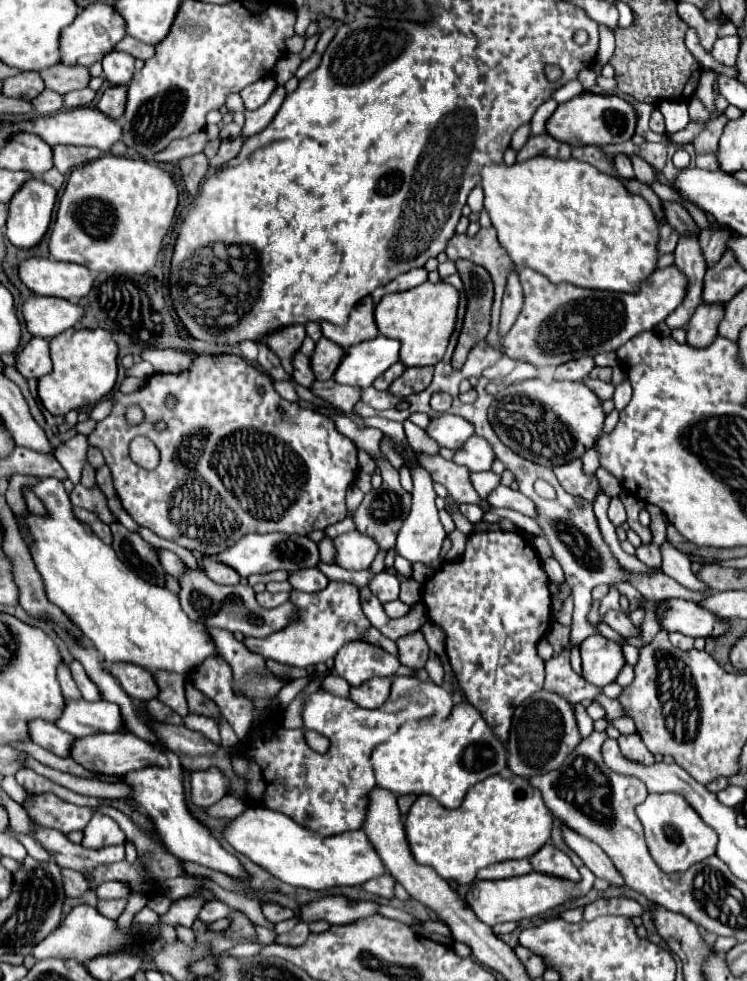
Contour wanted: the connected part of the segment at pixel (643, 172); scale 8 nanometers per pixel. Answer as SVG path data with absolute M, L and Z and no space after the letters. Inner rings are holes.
M627 155L629 159L631 159L631 163L633 163L633 169L635 169L635 177L639 179L639 181L645 181L645 183L651 183L653 179L655 179L655 175L653 175L653 169L651 169L651 165L649 163L645 163L641 157L637 157L637 155Z

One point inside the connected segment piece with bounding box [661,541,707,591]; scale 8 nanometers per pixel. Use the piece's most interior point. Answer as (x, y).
(675, 564)

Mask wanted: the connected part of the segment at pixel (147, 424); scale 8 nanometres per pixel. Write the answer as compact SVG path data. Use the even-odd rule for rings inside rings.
M197 355L187 371L181 371L181 373L153 373L149 377L149 381L141 389L137 389L135 393L129 393L129 395L125 395L121 391L115 391L113 393L113 409L111 409L109 417L105 417L101 423L97 423L93 433L87 435L87 441L89 441L89 445L97 447L103 453L105 463L111 469L113 485L115 485L115 491L117 491L117 495L121 499L123 509L141 527L147 527L153 533L157 533L159 537L175 541L181 547L185 547L189 551L199 551L203 555L217 555L217 551L225 551L225 547L231 547L233 543L237 543L237 539L241 539L247 533L273 533L273 531L279 531L279 533L307 535L307 533L311 533L315 529L325 529L325 527L329 527L333 523L343 521L345 515L347 515L345 491L353 483L355 473L357 473L357 449L347 437L343 437L335 429L335 425L333 425L333 421L329 421L329 417L321 415L317 411L311 411L311 409L301 409L295 403L289 403L289 401L281 399L277 395L275 387L273 387L273 381L261 369L257 369L255 365L247 363L245 359L241 359L237 355ZM257 387L263 387L263 395L257 391ZM169 397L175 399L175 407L167 407L167 399ZM133 403L139 405L145 411L145 421L141 425L137 425L137 427L133 427L133 425L129 425L125 421L125 407L133 405ZM157 421L165 421L167 429L157 431L155 429ZM137 435L149 437L155 443L155 447L159 449L161 461L159 461L157 469L147 471L147 469L135 465L129 459L129 443Z

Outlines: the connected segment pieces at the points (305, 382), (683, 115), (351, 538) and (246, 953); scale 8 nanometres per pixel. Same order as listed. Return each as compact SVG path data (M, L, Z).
M297 353L297 355L293 357L293 365L295 365L295 371L293 371L295 383L299 383L299 385L303 385L303 387L309 389L309 387L313 385L313 381L315 381L315 375L313 375L311 363L309 363L309 357Z
M661 101L659 111L665 117L665 130L667 134L677 133L685 129L689 123L689 113L687 113L687 103L685 101Z
M355 531L335 537L333 545L335 545L335 563L351 571L369 569L371 561L377 555L377 545L373 543L373 539L367 539L367 535L357 535Z
M258 942L239 943L224 954L232 957L250 957L258 954L262 947L263 945Z

